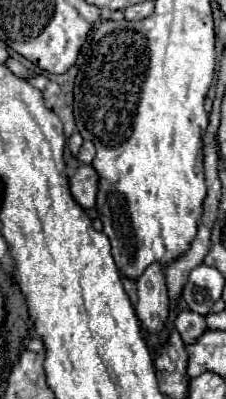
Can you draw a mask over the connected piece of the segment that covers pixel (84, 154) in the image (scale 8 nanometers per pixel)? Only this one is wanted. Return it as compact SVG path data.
M83 141L77 159L79 159L81 163L91 163L93 157L95 157L95 147L93 147L93 143L91 143L91 141Z

